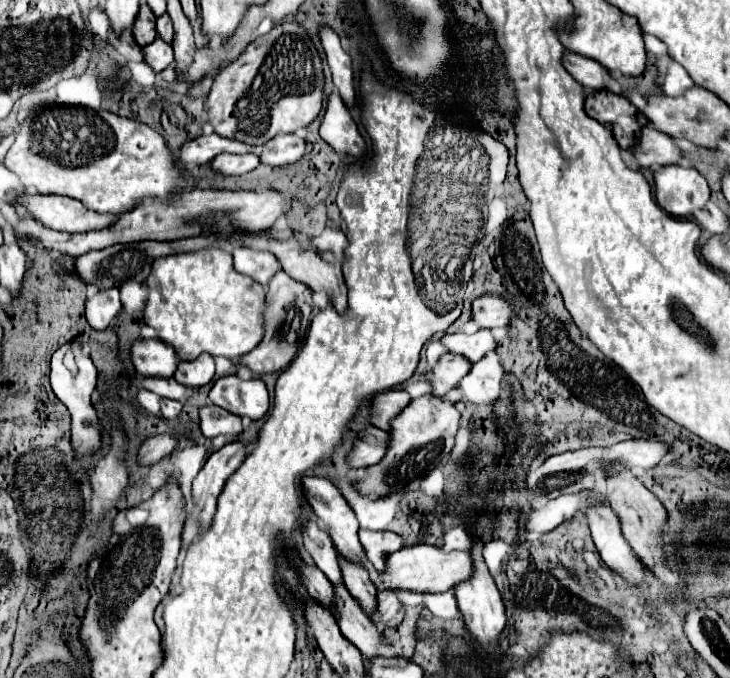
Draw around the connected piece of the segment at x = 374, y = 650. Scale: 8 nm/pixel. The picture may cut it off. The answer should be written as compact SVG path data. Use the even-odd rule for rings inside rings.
M342 583L334 585L334 611L342 635L360 649L362 657L378 657L378 647L384 643L384 637Z

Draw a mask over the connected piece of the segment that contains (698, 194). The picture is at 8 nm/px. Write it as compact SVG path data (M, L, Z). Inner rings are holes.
M666 165L654 171L654 195L662 209L674 217L686 217L706 205L710 189L694 167Z

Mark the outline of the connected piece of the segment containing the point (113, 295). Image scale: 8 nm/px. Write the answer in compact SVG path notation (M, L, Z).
M116 287L98 291L92 299L86 301L86 319L92 329L100 331L112 323L112 319L120 313L120 309L122 309L122 303Z

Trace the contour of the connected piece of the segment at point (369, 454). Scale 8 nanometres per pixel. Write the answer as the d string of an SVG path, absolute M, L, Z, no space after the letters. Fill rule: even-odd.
M368 425L364 431L360 431L358 439L354 441L350 455L346 457L346 463L354 469L374 465L386 453L386 443L388 443L388 433Z

